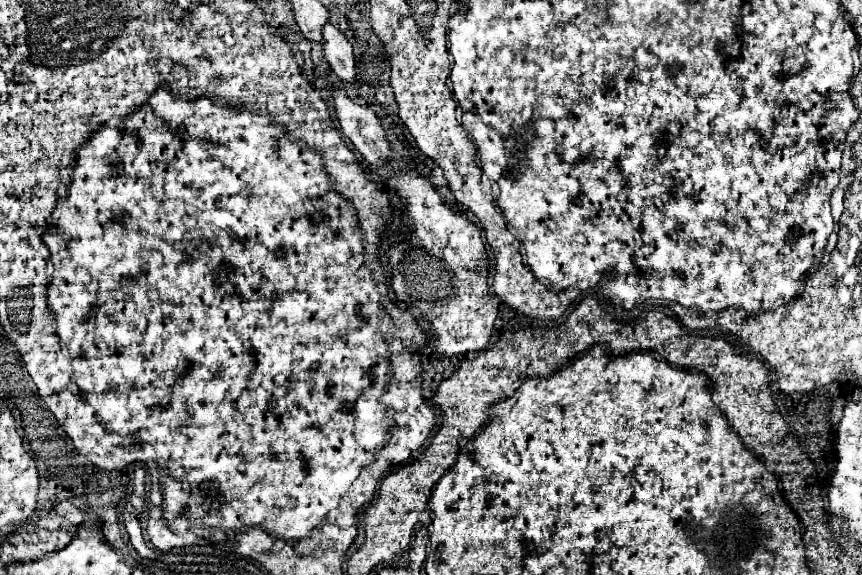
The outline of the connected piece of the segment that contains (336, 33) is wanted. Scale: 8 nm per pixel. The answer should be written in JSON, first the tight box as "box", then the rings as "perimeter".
{"box":[322,22,356,82],"perimeter":[[[330,22],[324,24],[322,28],[322,36],[324,36],[324,42],[322,42],[322,50],[324,50],[324,56],[330,64],[330,68],[334,70],[334,74],[344,80],[344,82],[352,82],[354,76],[356,76],[356,56],[352,52],[352,44],[348,42],[348,38],[338,30],[334,28]]]}

